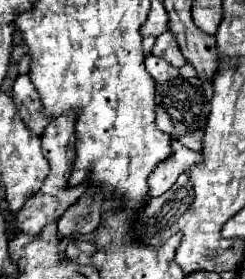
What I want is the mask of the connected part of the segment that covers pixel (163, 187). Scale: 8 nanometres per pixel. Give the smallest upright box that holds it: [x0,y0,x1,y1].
[149,140,203,196]

